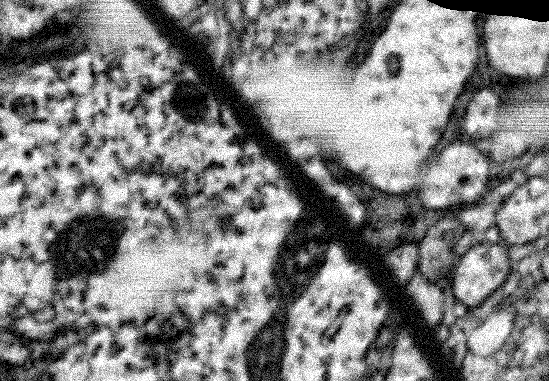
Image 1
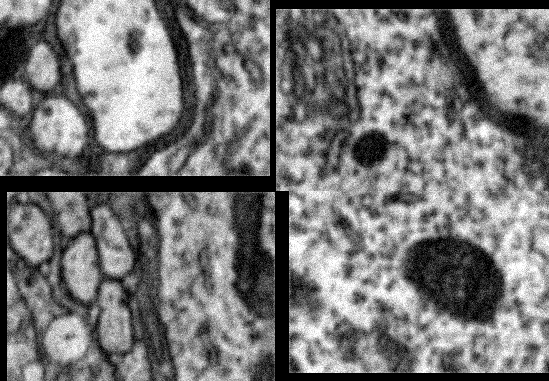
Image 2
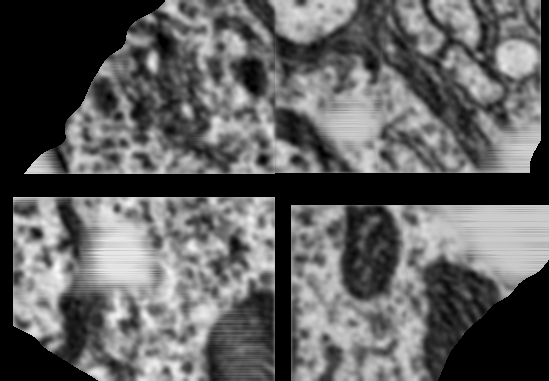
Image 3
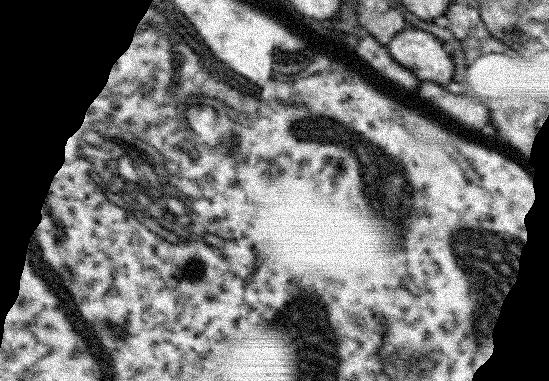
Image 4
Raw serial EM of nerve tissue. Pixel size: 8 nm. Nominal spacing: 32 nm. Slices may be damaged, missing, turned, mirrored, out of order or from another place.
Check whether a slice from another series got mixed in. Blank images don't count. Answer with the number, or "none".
none

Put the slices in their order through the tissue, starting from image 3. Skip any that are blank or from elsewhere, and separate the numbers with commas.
3, 4, 2, 1

